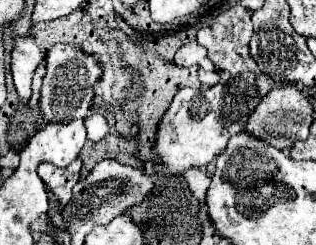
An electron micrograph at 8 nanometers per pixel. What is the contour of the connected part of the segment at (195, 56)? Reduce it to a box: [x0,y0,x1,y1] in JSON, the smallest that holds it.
[175,39,207,67]

